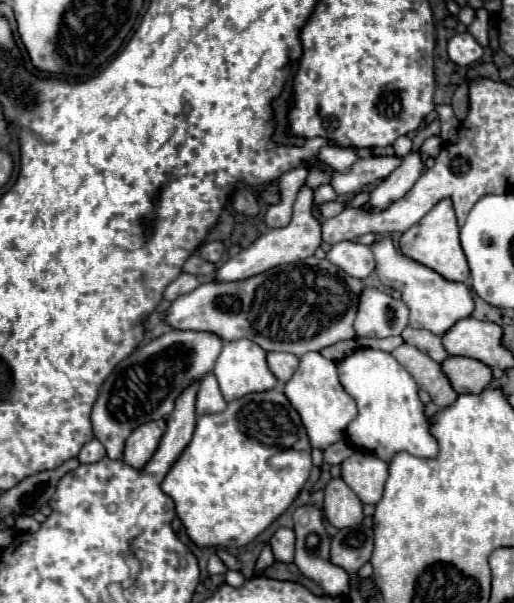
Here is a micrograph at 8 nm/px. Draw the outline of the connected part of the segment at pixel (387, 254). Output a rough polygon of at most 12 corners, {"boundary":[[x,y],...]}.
{"boundary":[[372,244],[384,286],[402,292],[410,326],[444,336],[470,318],[470,286]]}

